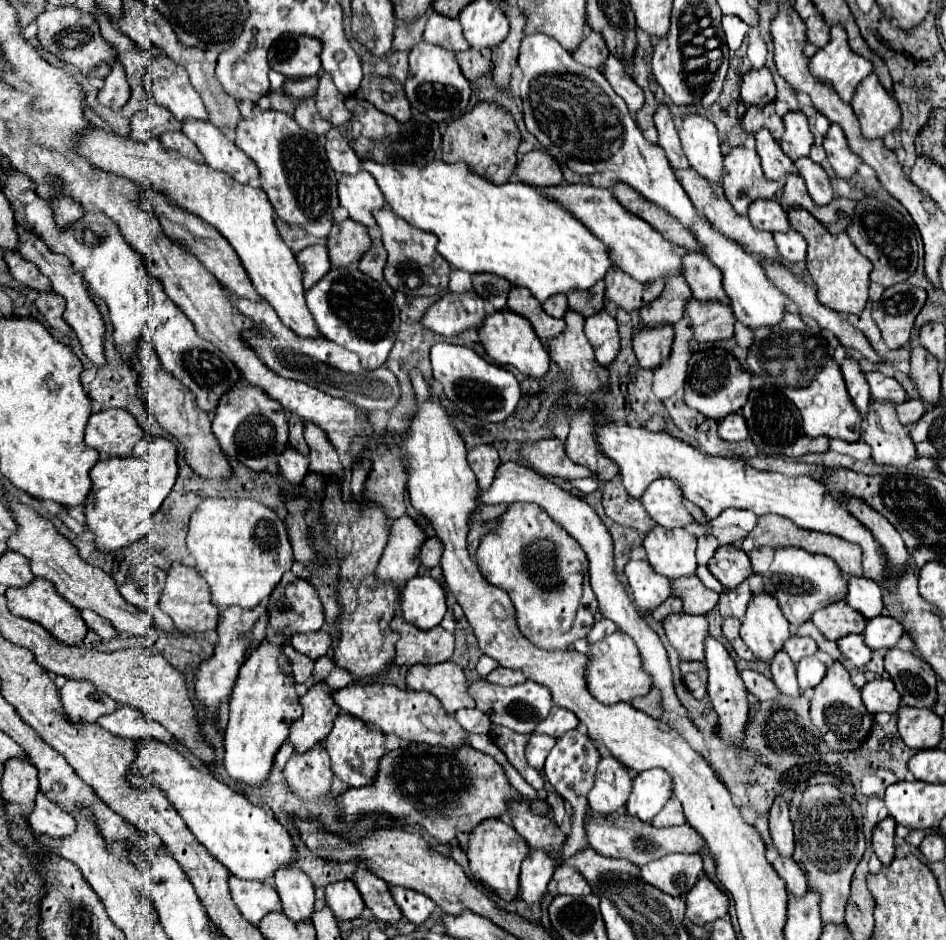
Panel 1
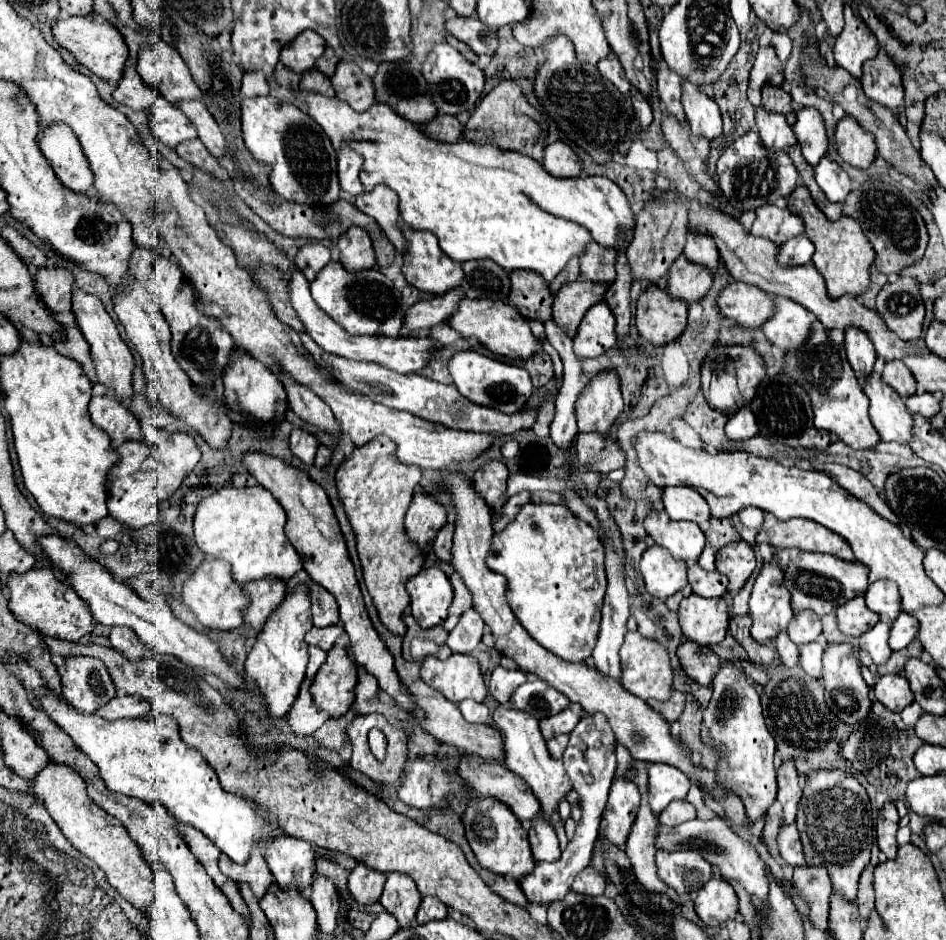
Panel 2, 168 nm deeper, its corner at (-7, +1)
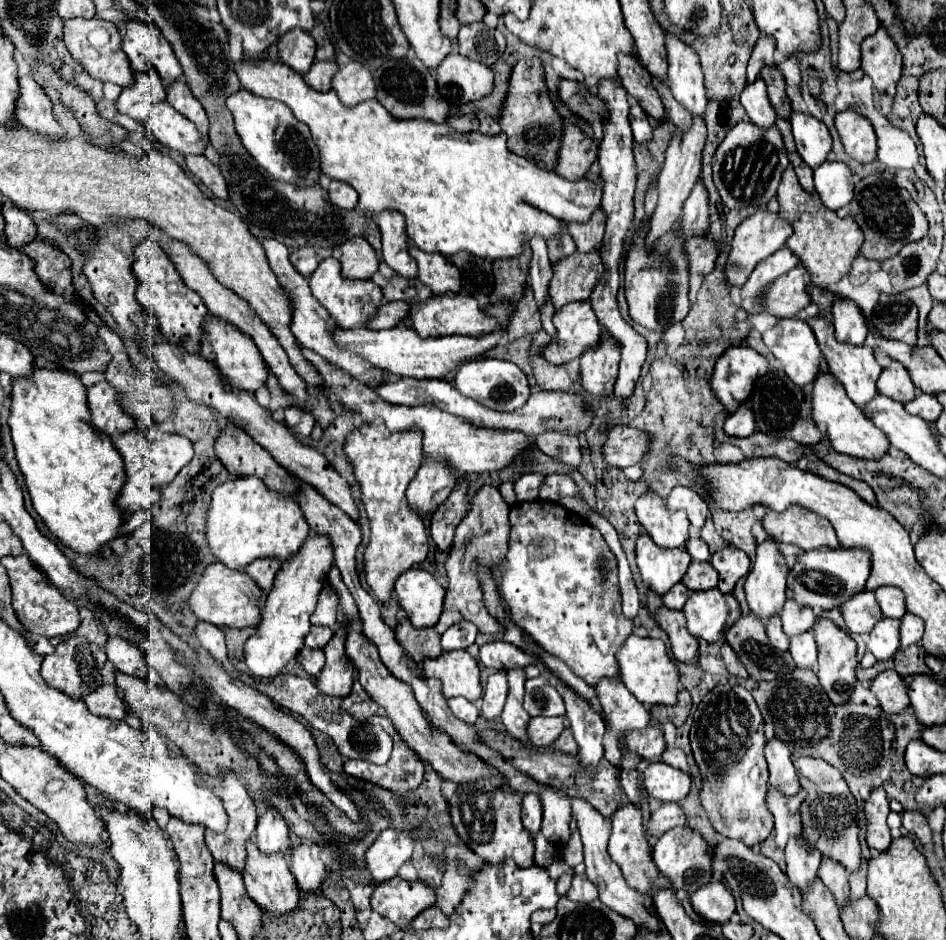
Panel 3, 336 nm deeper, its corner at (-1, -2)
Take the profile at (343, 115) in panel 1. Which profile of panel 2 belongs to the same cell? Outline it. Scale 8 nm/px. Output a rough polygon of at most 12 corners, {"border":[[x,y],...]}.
{"border":[[340,61],[330,81],[354,111],[374,105],[372,79]]}

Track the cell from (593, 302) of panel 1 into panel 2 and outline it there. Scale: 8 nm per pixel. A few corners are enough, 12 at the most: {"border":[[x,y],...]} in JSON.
{"border":[[598,243],[586,249],[580,275],[612,285],[616,277],[614,249]]}

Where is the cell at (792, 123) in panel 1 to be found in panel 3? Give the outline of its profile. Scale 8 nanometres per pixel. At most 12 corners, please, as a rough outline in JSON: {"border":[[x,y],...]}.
{"border":[[792,112],[796,148],[810,168],[818,168],[832,150],[826,124]]}

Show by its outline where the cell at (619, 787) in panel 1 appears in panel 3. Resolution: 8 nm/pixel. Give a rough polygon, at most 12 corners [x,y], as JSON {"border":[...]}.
{"border":[[632,804],[612,816],[608,854],[642,896],[674,890],[652,862]]}

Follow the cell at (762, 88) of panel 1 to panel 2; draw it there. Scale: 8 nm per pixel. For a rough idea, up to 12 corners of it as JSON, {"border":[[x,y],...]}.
{"border":[[772,47],[758,51],[750,87],[780,87],[780,59]]}

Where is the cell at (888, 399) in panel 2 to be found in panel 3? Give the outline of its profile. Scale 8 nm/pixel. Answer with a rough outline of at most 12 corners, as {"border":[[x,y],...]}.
{"border":[[808,318],[828,368],[864,406],[882,372],[872,348],[838,342],[832,322]]}

